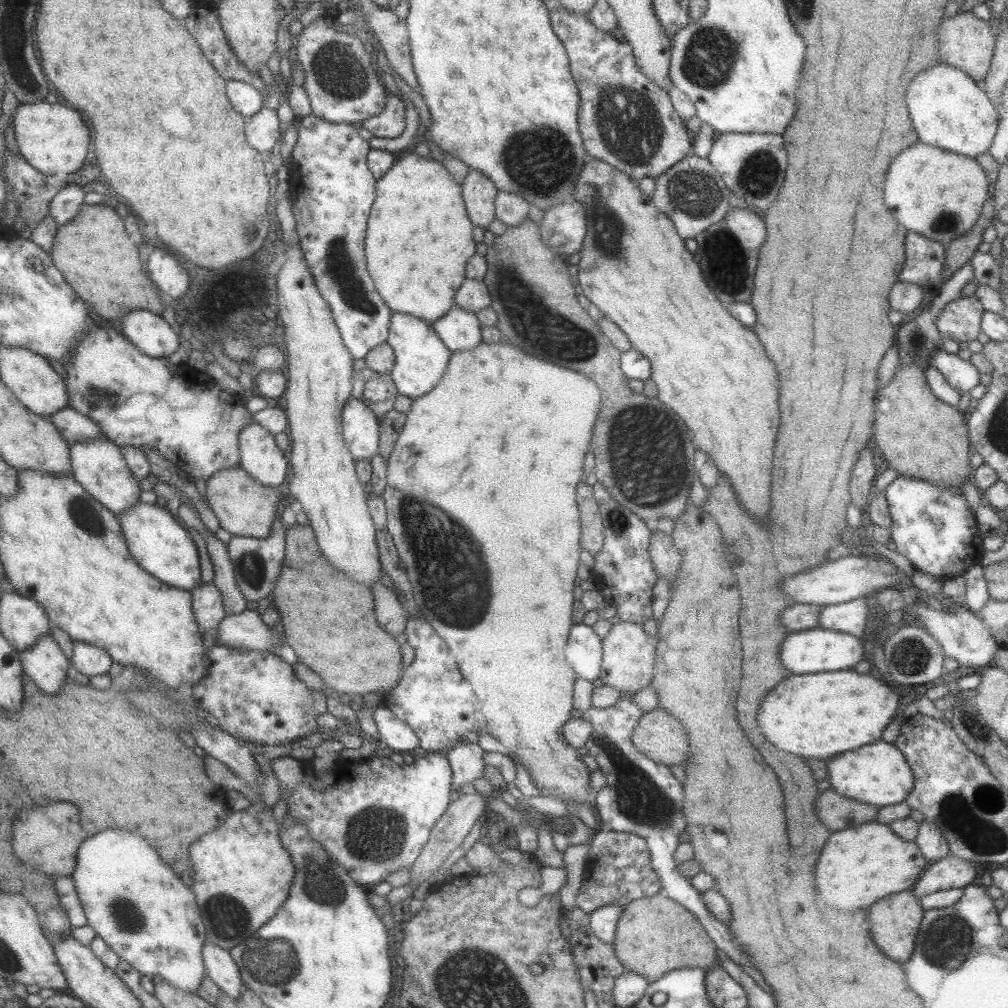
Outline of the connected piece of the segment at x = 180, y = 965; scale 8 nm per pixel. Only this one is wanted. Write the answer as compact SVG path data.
M107 828L85 837L77 852L77 866L70 877L86 916L86 924L94 930L95 936L102 938L119 958L126 960L141 975L157 975L173 988L194 993L206 974L201 956L201 945L206 942L206 936L192 890L161 862L141 836L127 830Z

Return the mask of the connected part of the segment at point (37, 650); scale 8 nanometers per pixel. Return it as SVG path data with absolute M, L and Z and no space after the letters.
M43 635L33 646L20 651L20 660L22 672L43 692L55 694L61 691L69 662L51 636Z

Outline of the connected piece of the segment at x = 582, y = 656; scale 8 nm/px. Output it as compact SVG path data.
M582 622L574 624L568 632L564 657L576 678L591 682L600 673L602 661L601 638L593 629Z

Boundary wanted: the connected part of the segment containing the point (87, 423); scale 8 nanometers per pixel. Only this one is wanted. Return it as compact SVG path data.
M70 406L63 407L61 411L49 415L48 420L69 443L103 437L102 432L93 420L89 420L86 416L83 416L83 413L77 412Z

